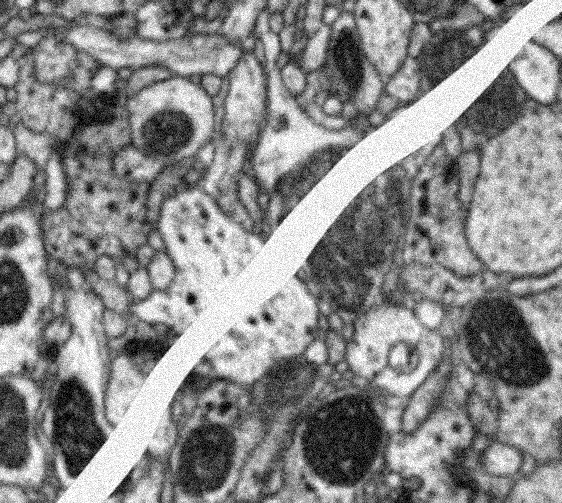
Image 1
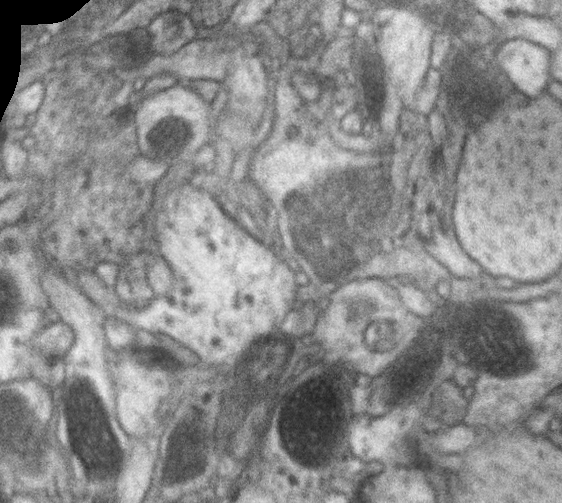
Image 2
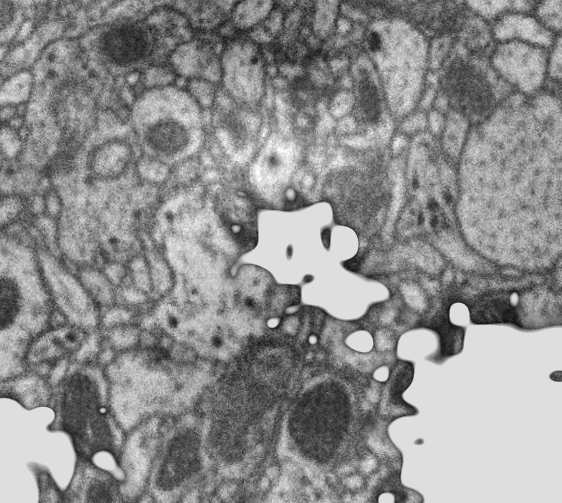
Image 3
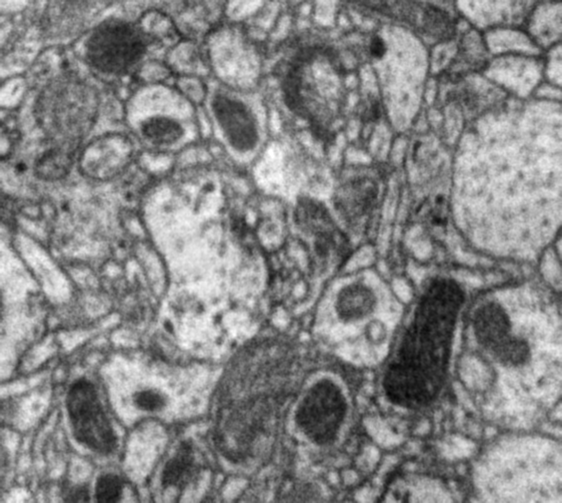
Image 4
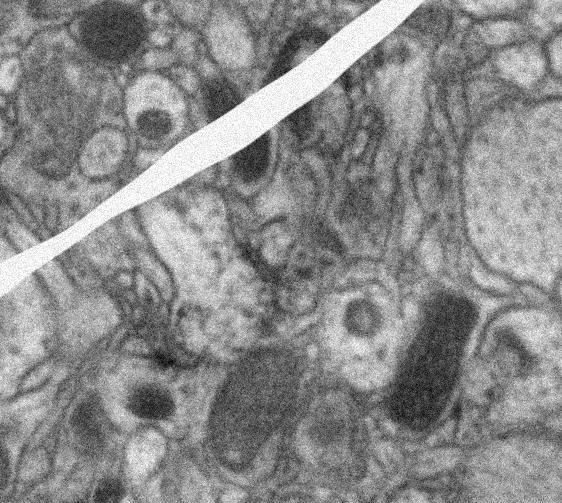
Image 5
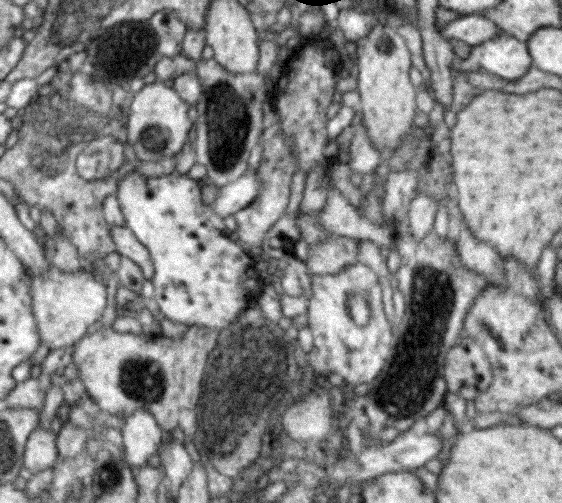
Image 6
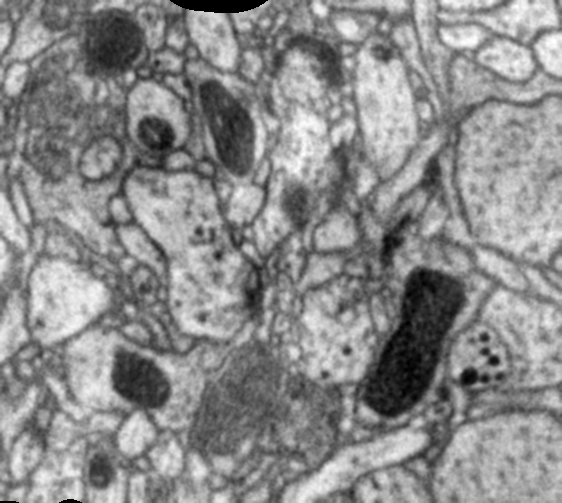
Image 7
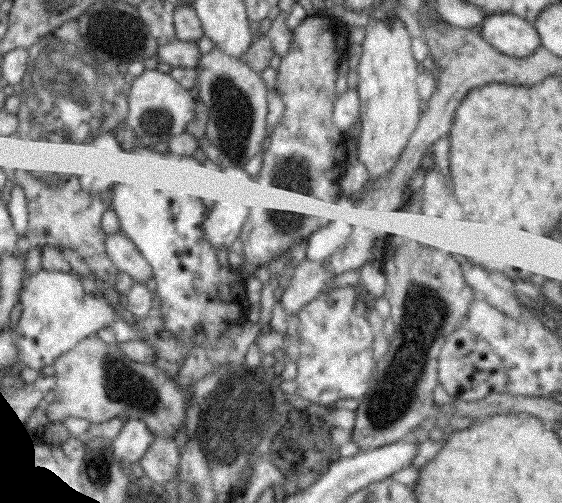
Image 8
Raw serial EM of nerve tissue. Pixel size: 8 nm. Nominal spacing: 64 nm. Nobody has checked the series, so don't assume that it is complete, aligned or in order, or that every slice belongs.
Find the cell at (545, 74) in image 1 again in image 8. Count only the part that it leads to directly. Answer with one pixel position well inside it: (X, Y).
(511, 35)

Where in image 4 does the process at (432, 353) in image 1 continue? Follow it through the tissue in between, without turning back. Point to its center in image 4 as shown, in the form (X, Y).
(351, 302)

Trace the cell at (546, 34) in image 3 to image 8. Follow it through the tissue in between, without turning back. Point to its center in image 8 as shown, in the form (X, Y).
(456, 13)

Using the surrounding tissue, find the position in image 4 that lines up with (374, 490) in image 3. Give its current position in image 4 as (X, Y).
(381, 486)

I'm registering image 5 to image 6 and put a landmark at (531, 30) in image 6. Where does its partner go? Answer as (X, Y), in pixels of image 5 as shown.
(548, 31)

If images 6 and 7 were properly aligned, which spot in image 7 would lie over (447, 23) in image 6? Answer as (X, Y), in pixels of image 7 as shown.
(451, 28)

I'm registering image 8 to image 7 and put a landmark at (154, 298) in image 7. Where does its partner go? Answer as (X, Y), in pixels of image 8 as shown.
(146, 313)

